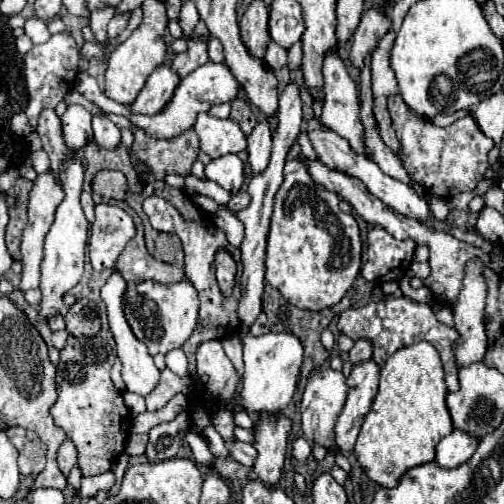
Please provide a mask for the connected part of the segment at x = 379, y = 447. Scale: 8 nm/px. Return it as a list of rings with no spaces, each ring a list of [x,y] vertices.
[[[430,342],[400,348],[386,360],[380,370],[378,394],[370,412],[364,416],[356,440],[358,462],[372,482],[384,488],[396,488],[404,472],[434,460],[436,444],[454,430],[446,408],[446,394],[444,368]]]

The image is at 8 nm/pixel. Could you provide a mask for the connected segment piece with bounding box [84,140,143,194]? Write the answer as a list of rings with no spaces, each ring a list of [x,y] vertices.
[[[90,140],[84,148],[84,160],[86,160],[86,172],[84,172],[84,190],[90,192],[90,180],[98,170],[124,170],[127,184],[133,193],[142,192],[143,183],[136,176],[134,166],[130,164],[128,148],[120,142],[114,150],[102,148],[96,140]]]

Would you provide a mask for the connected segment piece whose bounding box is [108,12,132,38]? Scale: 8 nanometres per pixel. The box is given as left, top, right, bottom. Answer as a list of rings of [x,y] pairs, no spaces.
[[[124,12],[124,14],[116,14],[114,18],[112,18],[112,22],[108,24],[108,36],[110,38],[114,38],[114,36],[118,36],[124,28],[126,28],[126,24],[128,24],[128,20],[130,20],[130,16],[132,16],[132,12]]]

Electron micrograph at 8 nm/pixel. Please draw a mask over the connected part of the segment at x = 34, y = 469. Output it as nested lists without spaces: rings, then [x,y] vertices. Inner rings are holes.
[[[8,428],[6,434],[10,442],[16,446],[16,450],[20,452],[20,458],[18,458],[20,474],[36,478],[46,464],[46,446],[40,440],[40,436],[24,428]]]

